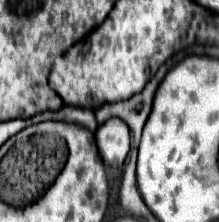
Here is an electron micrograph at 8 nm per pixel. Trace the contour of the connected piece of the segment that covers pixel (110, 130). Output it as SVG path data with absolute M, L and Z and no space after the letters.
M116 118L106 120L96 130L96 144L106 166L122 166L130 152L128 126Z

